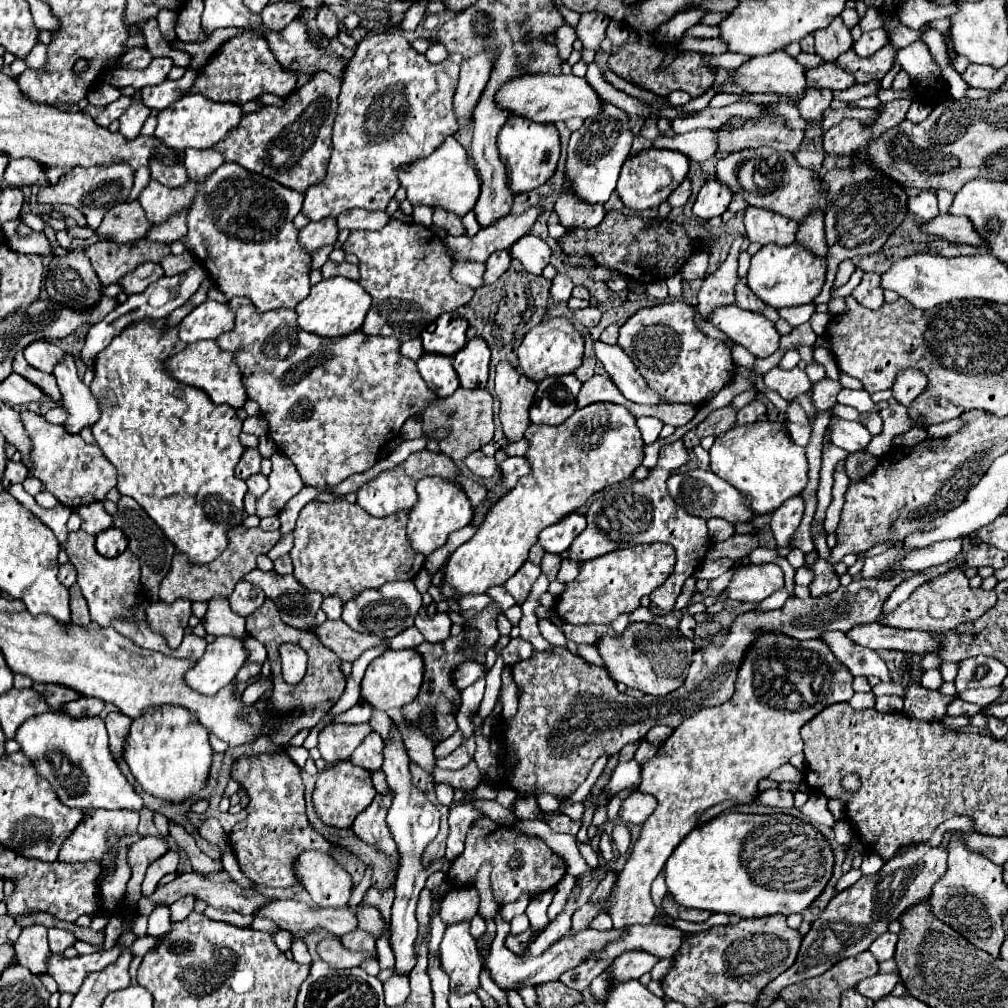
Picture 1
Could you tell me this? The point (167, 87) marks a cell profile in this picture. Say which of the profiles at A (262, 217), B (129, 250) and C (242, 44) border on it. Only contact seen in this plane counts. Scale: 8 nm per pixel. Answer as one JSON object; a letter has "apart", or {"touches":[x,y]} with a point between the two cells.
{"A":"apart","B":"apart","C":{"touches":[194,82]}}

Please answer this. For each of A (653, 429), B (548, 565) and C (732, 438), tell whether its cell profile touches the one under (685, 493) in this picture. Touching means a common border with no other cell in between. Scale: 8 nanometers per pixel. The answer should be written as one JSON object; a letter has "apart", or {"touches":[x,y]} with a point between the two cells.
{"A":"apart","B":"apart","C":{"touches":[736,489]}}

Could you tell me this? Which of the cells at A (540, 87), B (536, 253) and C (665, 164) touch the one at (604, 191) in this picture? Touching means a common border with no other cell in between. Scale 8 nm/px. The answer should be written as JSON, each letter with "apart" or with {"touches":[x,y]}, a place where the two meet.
{"A":{"touches":[597,113]},"B":"apart","C":{"touches":[620,170]}}

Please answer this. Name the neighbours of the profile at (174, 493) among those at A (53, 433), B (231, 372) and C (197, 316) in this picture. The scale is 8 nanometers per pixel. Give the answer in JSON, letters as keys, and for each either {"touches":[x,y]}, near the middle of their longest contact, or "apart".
{"A":{"touches":[108,461]},"B":{"touches":[193,385]},"C":{"touches":[179,337]}}

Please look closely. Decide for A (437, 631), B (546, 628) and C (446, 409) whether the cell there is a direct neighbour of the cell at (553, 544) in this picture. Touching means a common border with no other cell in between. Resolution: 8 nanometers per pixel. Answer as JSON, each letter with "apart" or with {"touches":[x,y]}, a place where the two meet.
{"A":"apart","B":"apart","C":"apart"}

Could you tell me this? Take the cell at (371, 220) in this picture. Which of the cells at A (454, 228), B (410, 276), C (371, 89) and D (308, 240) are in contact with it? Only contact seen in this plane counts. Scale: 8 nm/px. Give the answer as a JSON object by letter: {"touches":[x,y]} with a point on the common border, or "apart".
{"A":"apart","B":{"touches":[371,230]},"C":{"touches":[360,208]},"D":{"touches":[337,223]}}

